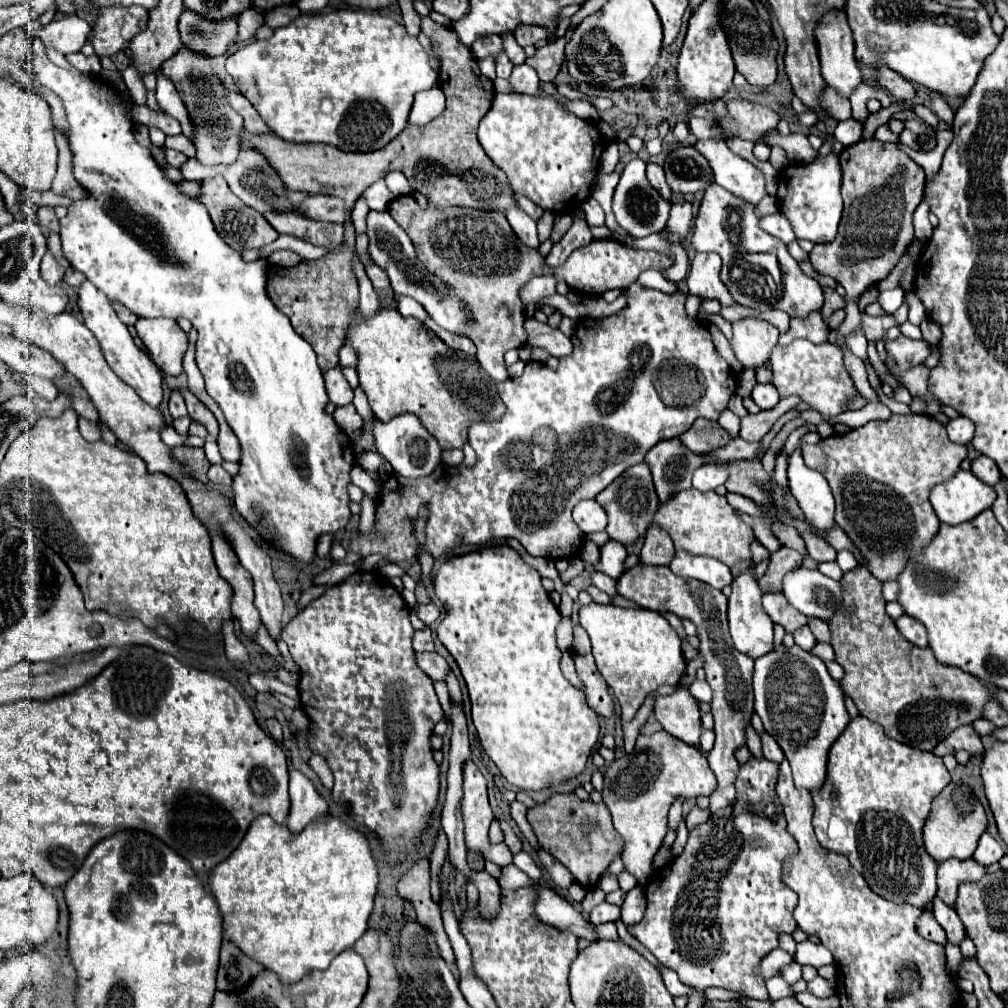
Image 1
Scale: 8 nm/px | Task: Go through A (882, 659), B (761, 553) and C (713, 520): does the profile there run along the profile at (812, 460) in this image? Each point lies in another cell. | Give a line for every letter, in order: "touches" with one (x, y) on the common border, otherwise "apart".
A: touches (873, 574)
B: apart
C: apart

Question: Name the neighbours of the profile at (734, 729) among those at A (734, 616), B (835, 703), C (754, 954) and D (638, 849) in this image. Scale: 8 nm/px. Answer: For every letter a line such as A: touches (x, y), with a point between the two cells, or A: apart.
A: touches (730, 634)
B: touches (752, 686)
C: touches (734, 795)
D: touches (713, 773)

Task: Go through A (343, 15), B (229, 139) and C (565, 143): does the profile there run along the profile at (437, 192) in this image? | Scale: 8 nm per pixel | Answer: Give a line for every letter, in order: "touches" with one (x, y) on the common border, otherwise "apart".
A: touches (338, 147)
B: touches (242, 137)
C: touches (487, 154)

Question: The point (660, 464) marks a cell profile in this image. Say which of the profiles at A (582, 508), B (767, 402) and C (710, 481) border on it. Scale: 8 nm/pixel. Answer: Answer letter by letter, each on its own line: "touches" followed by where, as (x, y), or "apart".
A: apart
B: apart
C: touches (692, 474)

